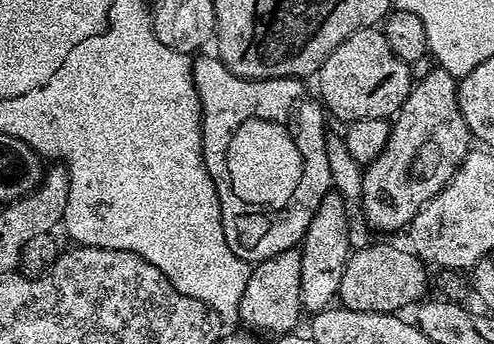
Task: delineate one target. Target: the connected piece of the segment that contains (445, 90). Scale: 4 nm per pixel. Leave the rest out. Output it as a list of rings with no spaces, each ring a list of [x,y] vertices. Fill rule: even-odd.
[[[434,68],[430,76],[422,76],[422,80],[414,83],[406,100],[391,119],[386,148],[382,148],[374,161],[363,167],[358,202],[359,205],[364,205],[364,218],[370,225],[407,227],[424,204],[438,192],[442,192],[442,188],[451,180],[467,156],[474,139],[460,111],[456,95],[457,85],[458,79],[450,76],[450,72]]]

